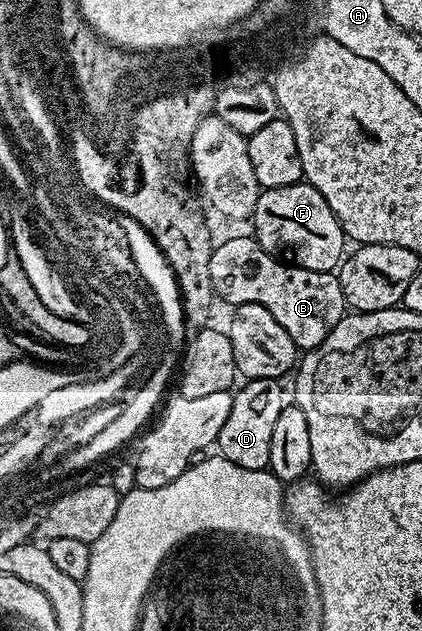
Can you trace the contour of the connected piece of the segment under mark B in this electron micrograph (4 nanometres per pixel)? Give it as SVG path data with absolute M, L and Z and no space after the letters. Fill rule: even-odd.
M236 235L225 243L217 242L212 249L210 257L210 281L215 291L215 298L239 305L242 303L253 303L262 305L290 333L294 345L298 349L311 349L321 343L338 325L338 321L346 314L346 304L342 293L342 285L339 284L337 276L330 271L311 271L305 267L297 267L277 256L271 255L267 249L255 237L248 239L244 235Z

